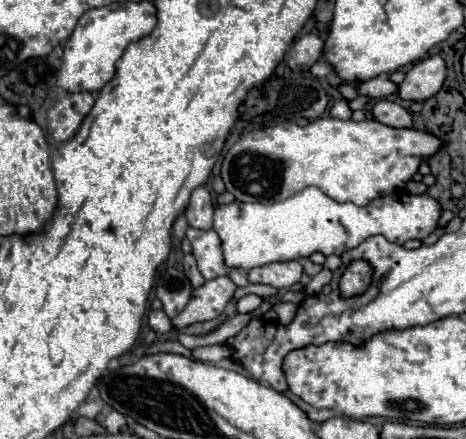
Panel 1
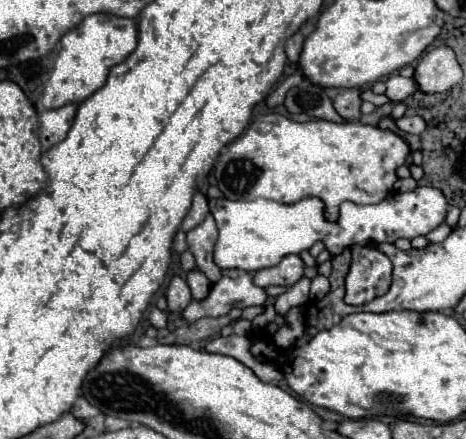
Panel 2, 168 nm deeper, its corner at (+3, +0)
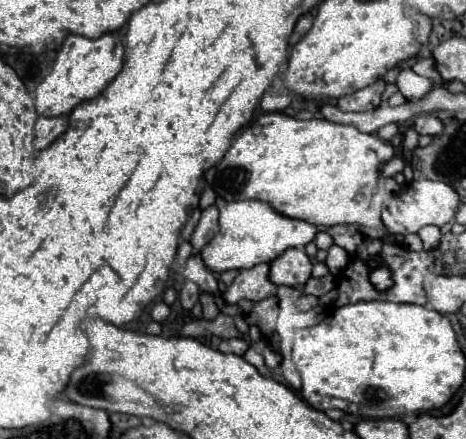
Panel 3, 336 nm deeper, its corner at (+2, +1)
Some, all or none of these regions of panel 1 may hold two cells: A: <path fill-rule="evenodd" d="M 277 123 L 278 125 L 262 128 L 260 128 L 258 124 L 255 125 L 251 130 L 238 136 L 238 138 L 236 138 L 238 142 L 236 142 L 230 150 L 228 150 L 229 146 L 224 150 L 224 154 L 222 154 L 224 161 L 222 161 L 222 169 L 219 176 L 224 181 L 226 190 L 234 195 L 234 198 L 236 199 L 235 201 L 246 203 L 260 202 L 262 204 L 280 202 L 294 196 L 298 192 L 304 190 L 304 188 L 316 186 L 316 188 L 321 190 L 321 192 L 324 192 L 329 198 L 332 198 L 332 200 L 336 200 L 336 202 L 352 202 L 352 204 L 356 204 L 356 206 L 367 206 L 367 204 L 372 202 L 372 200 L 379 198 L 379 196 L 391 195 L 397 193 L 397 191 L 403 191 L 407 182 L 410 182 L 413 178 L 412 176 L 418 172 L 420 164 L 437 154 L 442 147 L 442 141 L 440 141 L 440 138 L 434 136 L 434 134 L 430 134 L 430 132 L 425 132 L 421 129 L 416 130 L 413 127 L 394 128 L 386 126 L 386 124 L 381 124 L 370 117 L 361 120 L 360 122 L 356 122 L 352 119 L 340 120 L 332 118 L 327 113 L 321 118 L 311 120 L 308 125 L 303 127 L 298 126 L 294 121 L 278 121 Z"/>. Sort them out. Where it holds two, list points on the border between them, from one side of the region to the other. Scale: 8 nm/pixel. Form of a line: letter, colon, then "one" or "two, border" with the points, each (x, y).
A: one

